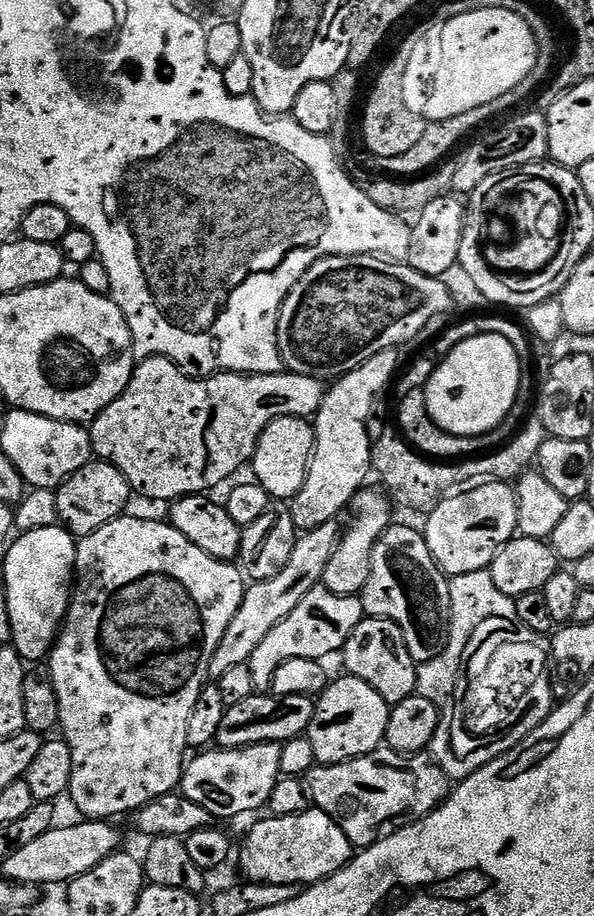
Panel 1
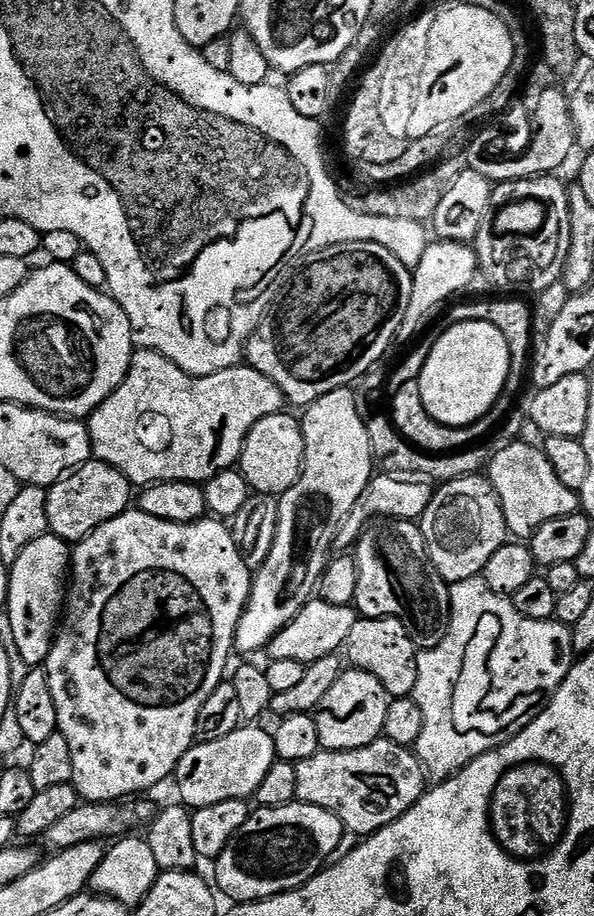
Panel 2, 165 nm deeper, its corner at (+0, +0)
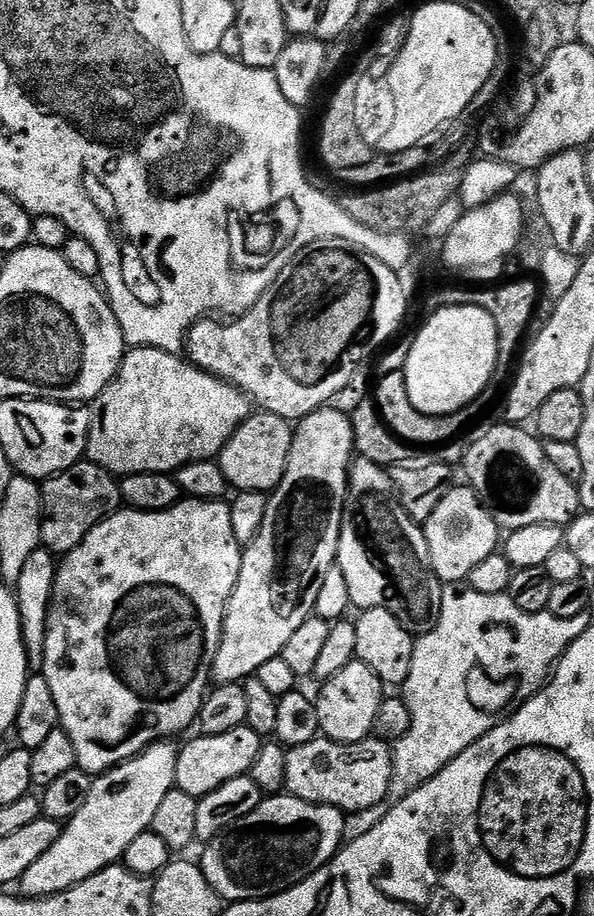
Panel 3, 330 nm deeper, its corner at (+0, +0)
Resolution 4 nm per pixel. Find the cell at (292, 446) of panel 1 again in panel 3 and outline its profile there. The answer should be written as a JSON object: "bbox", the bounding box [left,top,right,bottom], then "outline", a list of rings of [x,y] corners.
{"bbox":[218,410,293,494],"outline":[[[260,410],[249,416],[246,422],[242,422],[242,426],[238,426],[238,430],[232,435],[230,442],[226,442],[218,457],[220,469],[222,474],[226,474],[229,485],[236,492],[265,494],[277,488],[288,465],[293,431],[293,425],[278,414]]]}

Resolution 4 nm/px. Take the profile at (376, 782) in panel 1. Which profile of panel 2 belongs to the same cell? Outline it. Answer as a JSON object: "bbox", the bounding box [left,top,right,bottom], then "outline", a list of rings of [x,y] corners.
{"bbox":[295,739,426,838],"outline":[[[378,739],[372,744],[355,748],[349,752],[329,752],[321,750],[310,758],[295,761],[298,774],[297,801],[313,804],[327,812],[333,812],[344,823],[345,829],[355,836],[367,838],[378,830],[390,826],[402,814],[406,814],[424,797],[426,773],[412,748],[403,748],[386,739]]]}

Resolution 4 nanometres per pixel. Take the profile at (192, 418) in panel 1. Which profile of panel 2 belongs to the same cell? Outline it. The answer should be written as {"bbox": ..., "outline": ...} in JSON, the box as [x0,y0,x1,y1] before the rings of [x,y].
{"bbox":[86,350,286,486],"outline":[[[136,350],[133,351],[132,361],[124,381],[91,412],[86,423],[90,434],[90,442],[92,443],[93,457],[101,460],[103,464],[114,466],[114,470],[122,473],[133,486],[151,486],[162,482],[190,482],[203,486],[208,483],[210,478],[214,478],[214,474],[222,474],[228,468],[236,468],[240,463],[242,446],[246,442],[250,430],[254,430],[254,426],[258,422],[262,422],[262,418],[270,418],[274,414],[285,411],[285,408],[286,401],[282,390],[278,390],[278,386],[274,386],[274,382],[270,382],[270,378],[266,378],[266,374],[262,374],[250,366],[227,368],[209,376],[192,376],[188,372],[183,372],[173,360],[167,360],[160,352]]]}

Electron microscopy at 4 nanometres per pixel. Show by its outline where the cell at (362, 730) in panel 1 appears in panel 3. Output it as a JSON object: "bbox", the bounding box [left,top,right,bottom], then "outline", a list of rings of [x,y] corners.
{"bbox":[315,660,386,744],"outline":[[[351,660],[334,678],[319,685],[320,696],[315,697],[320,731],[335,744],[353,744],[373,735],[374,718],[378,718],[378,706],[384,701],[386,686],[361,660]]]}

